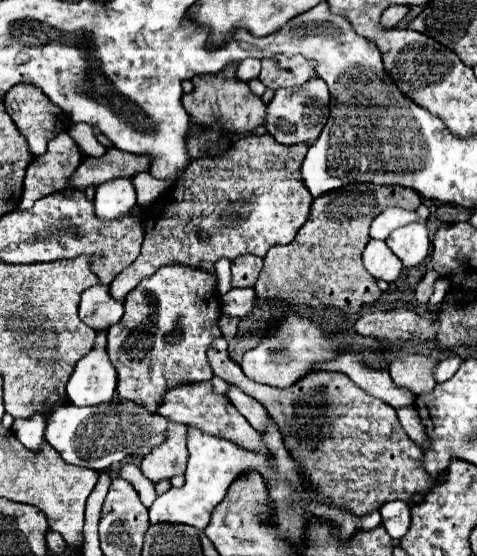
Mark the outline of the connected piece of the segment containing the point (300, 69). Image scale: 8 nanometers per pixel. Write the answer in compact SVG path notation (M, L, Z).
M272 56L262 60L262 72L260 72L260 82L266 88L278 90L278 88L292 88L292 86L302 86L308 80L316 78L316 68L310 60L306 60L304 56Z

